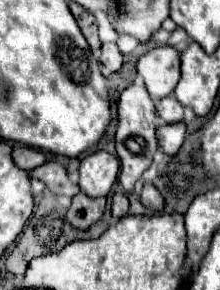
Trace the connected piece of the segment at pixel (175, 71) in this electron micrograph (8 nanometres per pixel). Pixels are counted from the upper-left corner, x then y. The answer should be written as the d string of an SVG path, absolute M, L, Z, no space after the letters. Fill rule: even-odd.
M156 47L156 49L150 49L148 53L144 53L140 59L138 59L138 65L136 65L136 71L138 71L138 75L144 79L144 85L146 85L146 89L148 89L148 93L150 93L150 97L152 99L164 99L164 97L168 97L172 91L174 91L174 87L176 87L176 83L178 83L178 79L180 79L180 61L178 61L178 51L176 49L172 49L172 47Z

